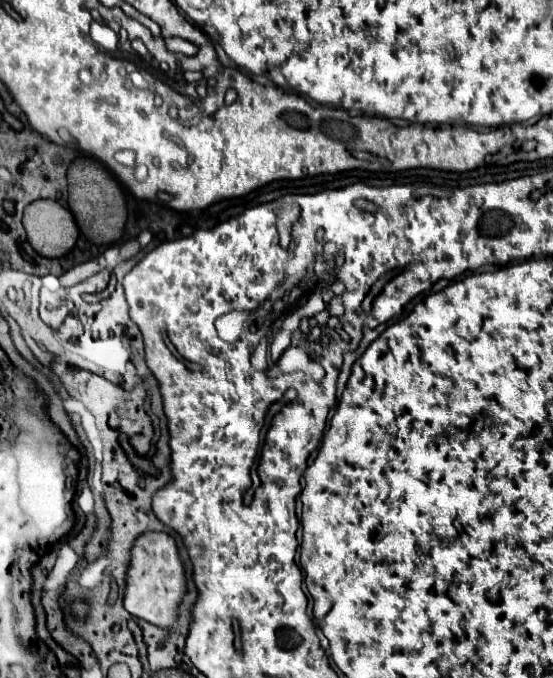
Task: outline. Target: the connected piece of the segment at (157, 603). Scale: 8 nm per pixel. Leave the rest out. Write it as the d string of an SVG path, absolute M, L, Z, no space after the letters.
M143 532L133 540L125 578L125 610L155 626L171 628L177 622L177 604L185 594L185 570L175 540L165 532Z

